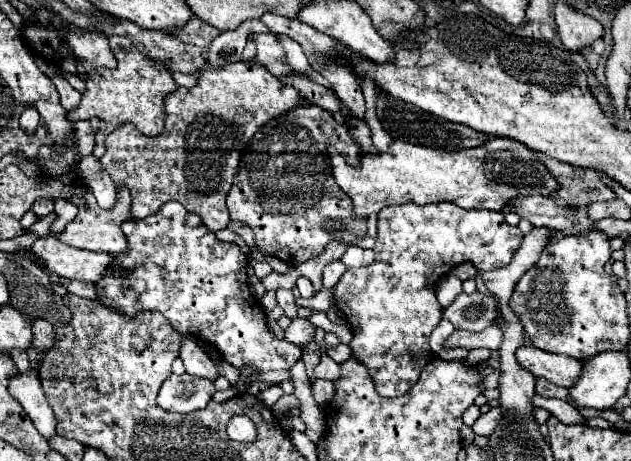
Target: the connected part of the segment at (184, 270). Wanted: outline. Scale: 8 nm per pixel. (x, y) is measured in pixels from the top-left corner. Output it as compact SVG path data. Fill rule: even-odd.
M167 202L163 210L159 210L159 214L153 214L151 218L125 222L123 232L127 236L127 250L115 256L111 274L107 274L103 282L97 282L97 288L103 290L105 306L127 316L135 316L141 310L157 310L171 322L171 326L179 334L211 342L235 368L255 366L261 372L289 370L301 358L299 346L287 340L279 340L269 332L265 312L261 304L257 306L247 286L247 256L243 254L241 262L241 248L237 244L217 240L215 234L207 230L199 218L195 218L195 214L187 212L175 202Z

